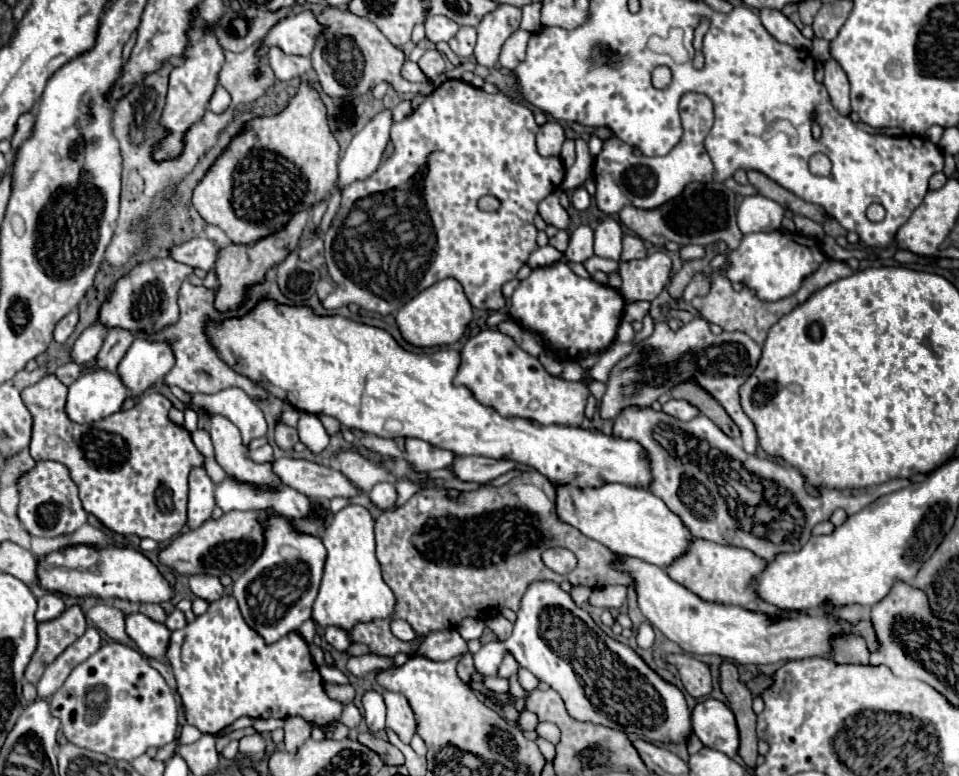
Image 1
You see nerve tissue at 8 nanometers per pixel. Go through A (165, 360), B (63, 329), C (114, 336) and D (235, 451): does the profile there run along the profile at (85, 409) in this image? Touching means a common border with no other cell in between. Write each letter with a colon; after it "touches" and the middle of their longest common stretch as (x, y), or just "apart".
A: touches (122, 382)
B: apart
C: touches (98, 369)
D: apart

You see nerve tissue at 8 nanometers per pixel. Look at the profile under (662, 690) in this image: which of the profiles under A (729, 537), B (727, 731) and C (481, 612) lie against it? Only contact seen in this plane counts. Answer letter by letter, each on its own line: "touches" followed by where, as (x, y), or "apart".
A: apart
B: touches (691, 722)
C: touches (532, 583)

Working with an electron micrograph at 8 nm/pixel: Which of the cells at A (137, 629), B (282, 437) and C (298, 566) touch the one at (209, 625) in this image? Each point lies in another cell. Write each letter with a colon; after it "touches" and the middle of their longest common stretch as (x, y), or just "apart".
A: touches (167, 646)
B: apart
C: touches (254, 629)

